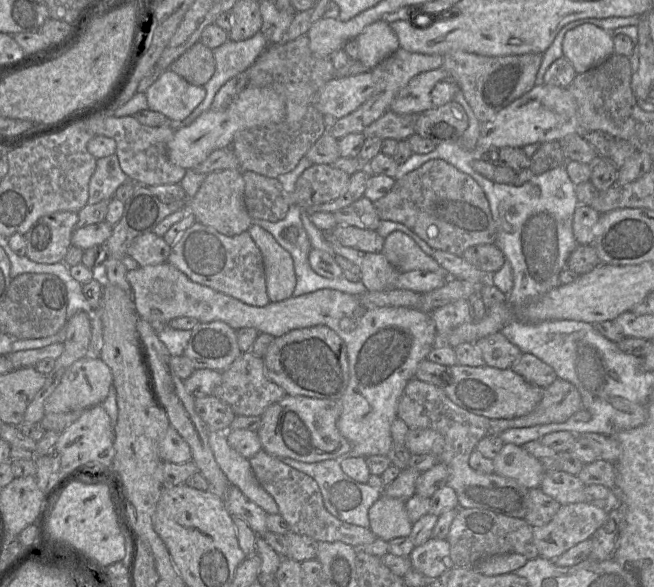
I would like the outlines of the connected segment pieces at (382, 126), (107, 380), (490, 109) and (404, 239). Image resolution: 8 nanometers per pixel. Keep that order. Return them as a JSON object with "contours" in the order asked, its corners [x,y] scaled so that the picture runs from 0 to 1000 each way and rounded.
{"contours":[[[[598,187],[589,191],[555,223],[558,235],[578,233],[583,239],[599,235],[621,239],[635,227],[636,198],[607,194]]],[[[151,606],[127,608],[99,632],[90,656],[69,683],[69,704],[128,700],[141,692],[154,690],[164,678],[171,656],[171,634]]],[[[699,85],[677,94],[674,114],[696,135],[728,201],[739,211],[820,145],[829,99],[830,92],[821,90],[752,97]]],[[[602,394],[587,409],[583,429],[612,463],[650,460],[671,468],[685,468],[682,460],[661,438],[654,436],[622,399],[613,394]]]]}

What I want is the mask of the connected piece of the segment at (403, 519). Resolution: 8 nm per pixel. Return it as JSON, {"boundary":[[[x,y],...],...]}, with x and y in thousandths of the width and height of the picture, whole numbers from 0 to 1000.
{"boundary":[[[583,843],[563,871],[564,901],[580,918],[595,923],[612,915],[625,915],[630,894],[619,855]]]}

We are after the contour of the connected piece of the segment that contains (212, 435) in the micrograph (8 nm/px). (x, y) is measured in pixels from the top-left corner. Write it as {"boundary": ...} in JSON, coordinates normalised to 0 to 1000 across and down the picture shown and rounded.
{"boundary":[[[318,734],[320,760],[327,780],[352,825],[369,838],[408,876],[425,876],[425,862],[417,847],[393,818],[381,782],[372,779],[349,755],[346,736]]]}

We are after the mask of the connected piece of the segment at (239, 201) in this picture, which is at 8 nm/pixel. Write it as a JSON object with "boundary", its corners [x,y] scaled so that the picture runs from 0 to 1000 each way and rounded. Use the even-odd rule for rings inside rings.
{"boundary":[[[369,290],[330,291],[315,298],[301,330],[286,341],[283,353],[297,365],[300,378],[324,387],[341,400],[359,402],[379,394],[385,383],[385,373],[373,348],[373,322]]]}

